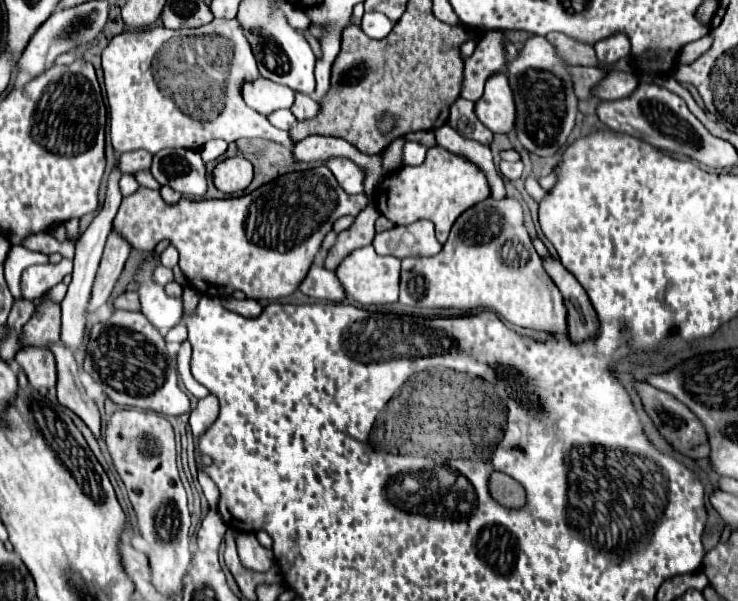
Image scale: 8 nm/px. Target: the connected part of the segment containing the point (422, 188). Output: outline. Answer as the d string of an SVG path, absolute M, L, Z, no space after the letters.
M442 146L430 148L424 164L402 166L398 172L390 172L382 180L382 186L378 186L374 192L376 208L394 224L406 226L416 220L434 222L436 238L440 244L446 242L456 218L476 202L482 202L486 198L490 198L490 186L484 178L484 172L476 170L472 162L458 158L458 154L452 154Z

